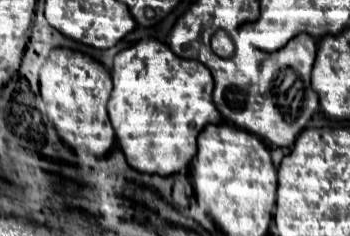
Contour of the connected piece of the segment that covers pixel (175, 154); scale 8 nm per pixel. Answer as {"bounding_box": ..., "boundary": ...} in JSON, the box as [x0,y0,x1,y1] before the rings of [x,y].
{"bounding_box":[107,39,223,175],"boundary":[[[145,39],[135,43],[129,49],[123,49],[115,55],[115,67],[111,71],[113,93],[107,103],[109,119],[113,123],[121,151],[127,157],[127,163],[141,173],[173,175],[187,167],[197,153],[197,135],[209,123],[221,123],[223,117],[217,111],[211,93],[213,77],[211,71],[197,59],[177,57],[165,43],[157,39]]]}

